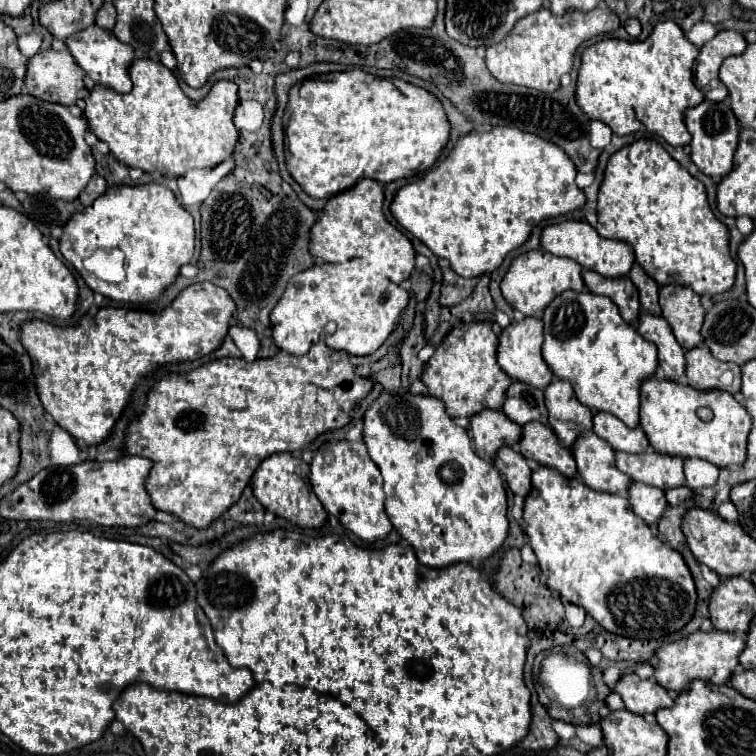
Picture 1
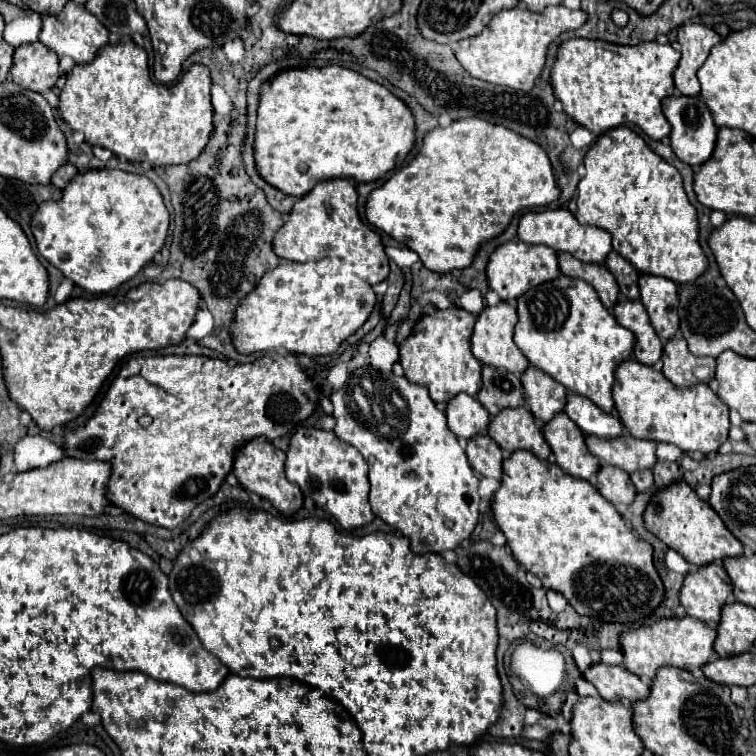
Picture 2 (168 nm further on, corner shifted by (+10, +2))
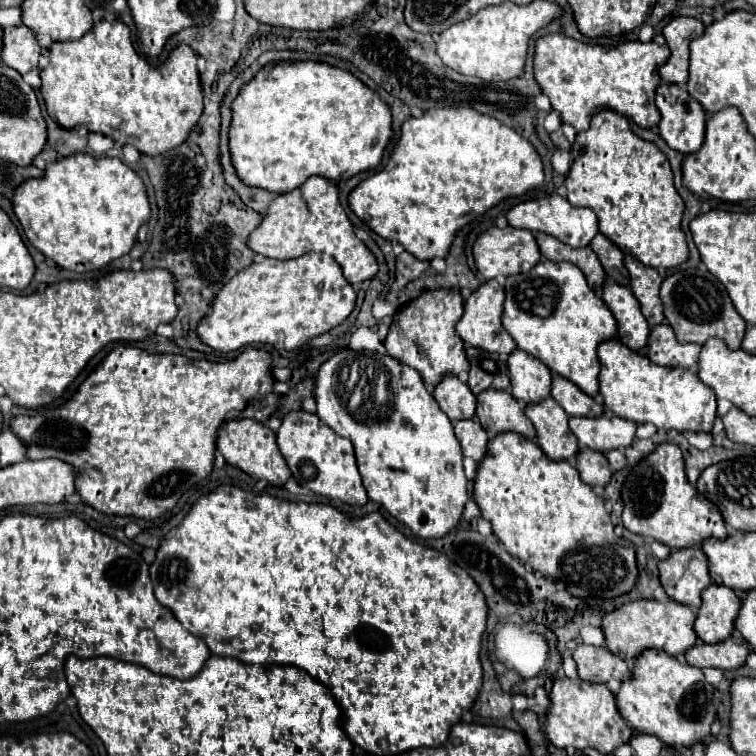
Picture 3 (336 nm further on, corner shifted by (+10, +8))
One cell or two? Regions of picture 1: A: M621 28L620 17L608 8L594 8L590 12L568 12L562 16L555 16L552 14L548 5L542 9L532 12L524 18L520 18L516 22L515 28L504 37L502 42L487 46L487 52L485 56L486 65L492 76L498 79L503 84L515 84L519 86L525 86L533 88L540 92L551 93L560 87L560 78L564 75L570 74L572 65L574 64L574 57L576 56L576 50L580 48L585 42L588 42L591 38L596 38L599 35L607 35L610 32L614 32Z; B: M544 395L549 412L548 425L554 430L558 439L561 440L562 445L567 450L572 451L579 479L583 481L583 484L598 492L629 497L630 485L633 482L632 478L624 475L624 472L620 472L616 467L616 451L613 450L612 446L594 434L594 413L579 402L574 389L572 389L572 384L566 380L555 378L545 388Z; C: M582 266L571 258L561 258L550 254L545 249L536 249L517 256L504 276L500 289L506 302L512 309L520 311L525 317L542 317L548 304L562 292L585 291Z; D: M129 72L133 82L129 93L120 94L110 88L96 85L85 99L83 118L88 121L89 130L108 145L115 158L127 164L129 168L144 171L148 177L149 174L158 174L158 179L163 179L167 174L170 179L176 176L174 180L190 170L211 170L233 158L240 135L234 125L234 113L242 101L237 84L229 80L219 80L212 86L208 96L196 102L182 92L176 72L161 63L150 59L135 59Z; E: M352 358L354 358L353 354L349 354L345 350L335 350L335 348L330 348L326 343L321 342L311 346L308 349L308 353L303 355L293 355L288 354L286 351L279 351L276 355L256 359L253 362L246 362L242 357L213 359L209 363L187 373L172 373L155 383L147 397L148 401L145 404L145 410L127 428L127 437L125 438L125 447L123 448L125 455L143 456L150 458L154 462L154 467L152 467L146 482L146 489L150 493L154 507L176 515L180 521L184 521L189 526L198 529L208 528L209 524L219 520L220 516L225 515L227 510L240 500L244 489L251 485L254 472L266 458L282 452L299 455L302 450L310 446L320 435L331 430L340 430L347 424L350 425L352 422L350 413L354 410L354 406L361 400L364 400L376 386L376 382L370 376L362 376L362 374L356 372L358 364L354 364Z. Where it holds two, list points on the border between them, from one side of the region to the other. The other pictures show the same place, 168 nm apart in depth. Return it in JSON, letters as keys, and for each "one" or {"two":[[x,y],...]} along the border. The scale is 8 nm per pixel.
{"A":"one","B":{"two":[[592,431],[587,430],[583,433],[575,441],[571,450]]},"C":"one","D":"one","E":"one"}

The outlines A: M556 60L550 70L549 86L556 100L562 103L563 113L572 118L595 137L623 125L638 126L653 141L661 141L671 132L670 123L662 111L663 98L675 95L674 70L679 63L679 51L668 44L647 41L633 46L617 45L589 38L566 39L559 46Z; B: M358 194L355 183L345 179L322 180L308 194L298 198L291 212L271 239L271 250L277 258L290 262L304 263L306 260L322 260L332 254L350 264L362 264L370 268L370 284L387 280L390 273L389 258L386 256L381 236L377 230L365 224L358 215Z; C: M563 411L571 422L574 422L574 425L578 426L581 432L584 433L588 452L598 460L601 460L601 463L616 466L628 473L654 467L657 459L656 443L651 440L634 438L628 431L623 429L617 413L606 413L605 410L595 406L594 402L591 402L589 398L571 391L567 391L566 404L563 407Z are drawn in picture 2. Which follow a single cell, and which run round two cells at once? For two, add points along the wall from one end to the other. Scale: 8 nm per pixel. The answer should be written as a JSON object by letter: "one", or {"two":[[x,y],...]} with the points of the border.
{"A":"one","B":"one","C":{"two":[[624,430],[616,437],[610,438],[600,437],[592,433],[584,434]]}}

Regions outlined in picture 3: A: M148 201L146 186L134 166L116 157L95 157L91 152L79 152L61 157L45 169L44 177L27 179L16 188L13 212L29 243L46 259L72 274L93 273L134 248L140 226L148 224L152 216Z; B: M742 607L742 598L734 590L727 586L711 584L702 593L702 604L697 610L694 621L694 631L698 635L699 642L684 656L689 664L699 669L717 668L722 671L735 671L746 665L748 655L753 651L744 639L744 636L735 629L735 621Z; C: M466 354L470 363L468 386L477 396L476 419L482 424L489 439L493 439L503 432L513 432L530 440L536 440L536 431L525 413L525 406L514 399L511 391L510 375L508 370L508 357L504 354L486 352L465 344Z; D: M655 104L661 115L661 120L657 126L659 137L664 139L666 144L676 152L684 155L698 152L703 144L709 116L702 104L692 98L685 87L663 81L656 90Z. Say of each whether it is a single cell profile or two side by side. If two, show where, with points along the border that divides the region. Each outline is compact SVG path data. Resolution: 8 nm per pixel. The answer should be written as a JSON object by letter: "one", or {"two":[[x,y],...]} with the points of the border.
{"A":"one","B":{"two":[[734,628],[729,637],[718,643],[699,642]]},"C":{"two":[[509,392],[498,389],[486,389],[477,396]]},"D":"one"}

